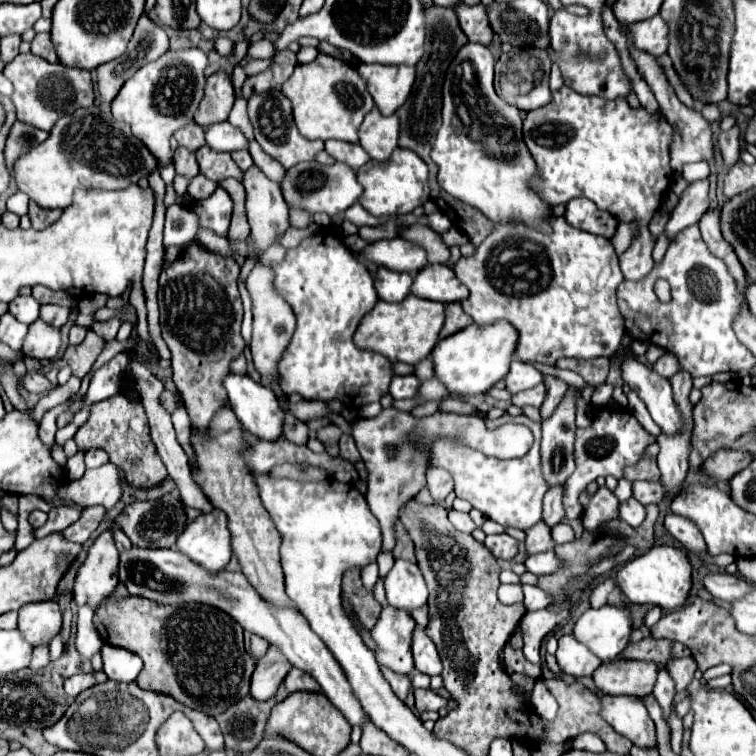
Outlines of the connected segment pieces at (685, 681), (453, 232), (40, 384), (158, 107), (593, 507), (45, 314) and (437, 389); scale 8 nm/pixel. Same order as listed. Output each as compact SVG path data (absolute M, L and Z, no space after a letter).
M688 656L688 658L670 660L664 668L666 668L668 674L672 676L672 680L674 680L674 684L676 684L676 692L682 692L682 690L690 684L690 680L694 678L694 672L696 672L698 666L694 664L692 656Z
M450 228L448 232L444 232L442 238L444 238L446 246L462 246L464 242L468 242L468 238L460 230L456 230L456 228Z
M28 372L26 376L20 378L22 382L22 388L26 388L28 392L36 392L36 394L42 394L44 390L48 390L48 380L46 376L38 374L38 372Z
M200 48L168 50L158 60L142 66L132 78L128 78L112 102L112 116L132 126L134 136L150 148L160 166L172 158L170 140L174 132L194 122L194 112L204 96L206 66L208 54Z
M606 486L598 488L598 492L594 494L594 498L590 500L590 504L588 504L586 512L584 512L584 518L582 518L584 526L594 530L602 522L616 518L618 516L618 504L620 504L618 498Z
M44 304L40 308L40 318L56 328L64 326L66 320L70 316L70 308L64 308L64 306L56 306L56 304Z
M430 378L430 380L426 380L426 382L420 384L416 398L420 400L420 404L424 404L424 402L430 402L430 400L440 402L444 396L448 396L446 388L438 382L438 378Z

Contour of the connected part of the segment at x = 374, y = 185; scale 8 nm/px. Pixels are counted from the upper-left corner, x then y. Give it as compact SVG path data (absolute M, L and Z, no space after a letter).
M396 148L390 160L378 162L370 160L362 168L356 170L358 182L362 184L364 192L360 196L360 204L372 214L372 216L388 216L388 214L410 214L416 206L422 206L430 198L428 188L428 166L424 160L410 150Z

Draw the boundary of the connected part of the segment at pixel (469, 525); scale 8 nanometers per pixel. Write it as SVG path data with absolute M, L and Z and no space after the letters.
M450 510L448 512L448 518L450 518L450 522L460 530L460 532L466 532L466 534L472 534L478 526L472 522L472 518L468 516L468 514L464 514L464 512L456 512L456 510Z

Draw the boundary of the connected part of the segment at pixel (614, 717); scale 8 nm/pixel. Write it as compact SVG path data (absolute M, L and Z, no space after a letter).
M604 696L602 698L602 718L630 742L640 748L650 748L656 742L654 722L648 710L634 696Z

